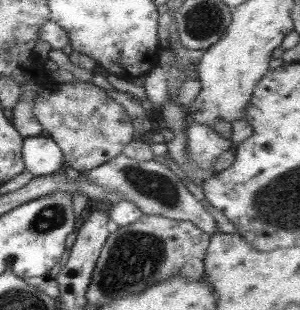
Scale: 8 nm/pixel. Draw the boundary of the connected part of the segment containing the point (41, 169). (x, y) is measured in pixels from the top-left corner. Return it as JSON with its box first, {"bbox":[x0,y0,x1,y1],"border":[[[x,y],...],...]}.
{"bbox":[21,135,64,177],"border":[[[36,135],[23,137],[21,159],[24,169],[34,177],[42,177],[56,171],[64,164],[61,150],[50,137]]]}

